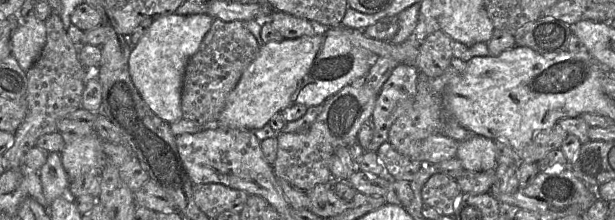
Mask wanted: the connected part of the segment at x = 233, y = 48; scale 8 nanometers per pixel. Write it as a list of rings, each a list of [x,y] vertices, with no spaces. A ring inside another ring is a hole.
[[[213,19],[196,53],[188,60],[182,85],[181,109],[184,119],[200,125],[216,125],[229,93],[259,52],[259,44],[243,21]]]

